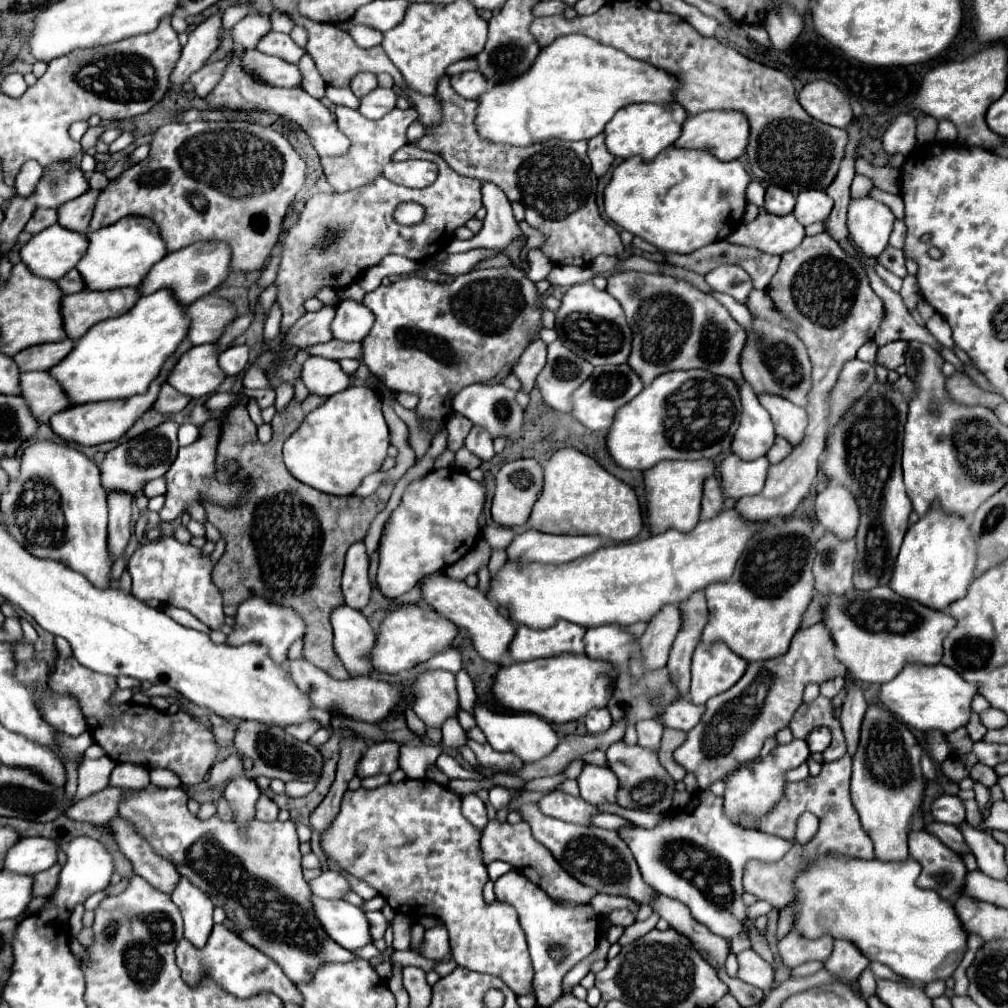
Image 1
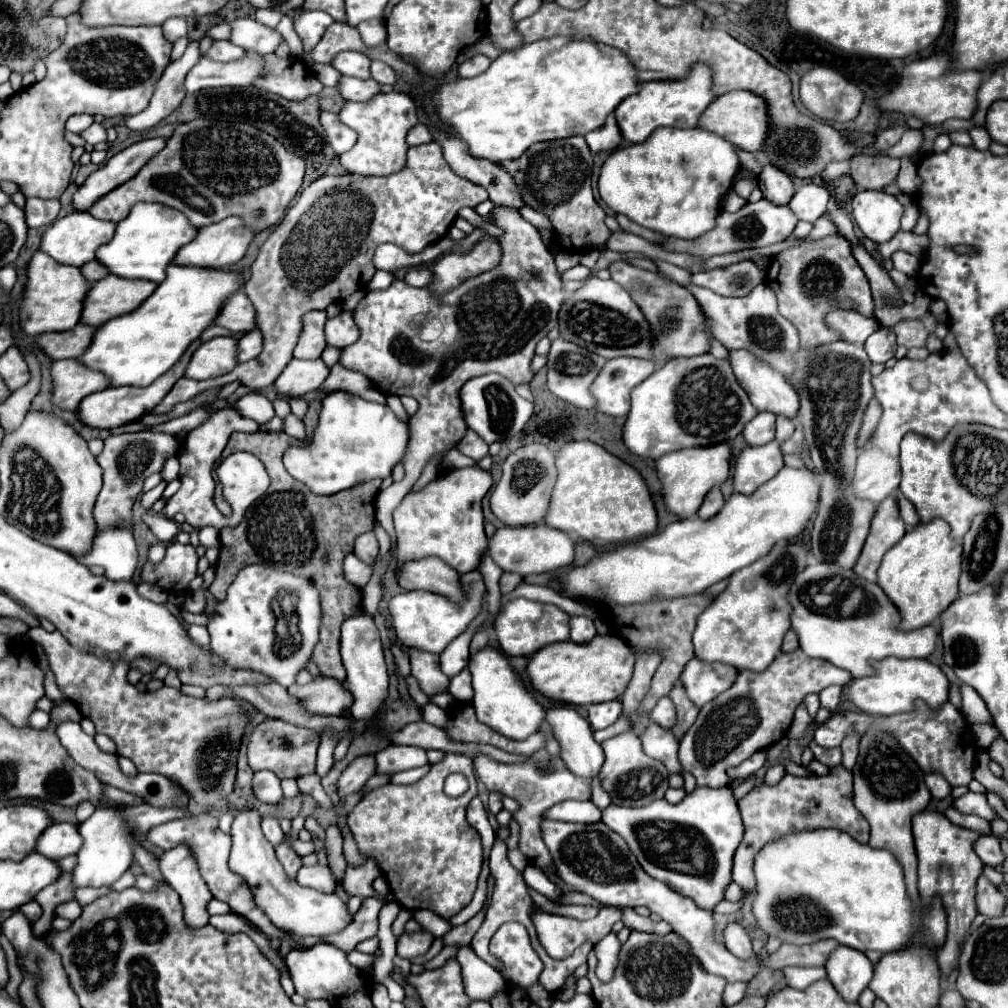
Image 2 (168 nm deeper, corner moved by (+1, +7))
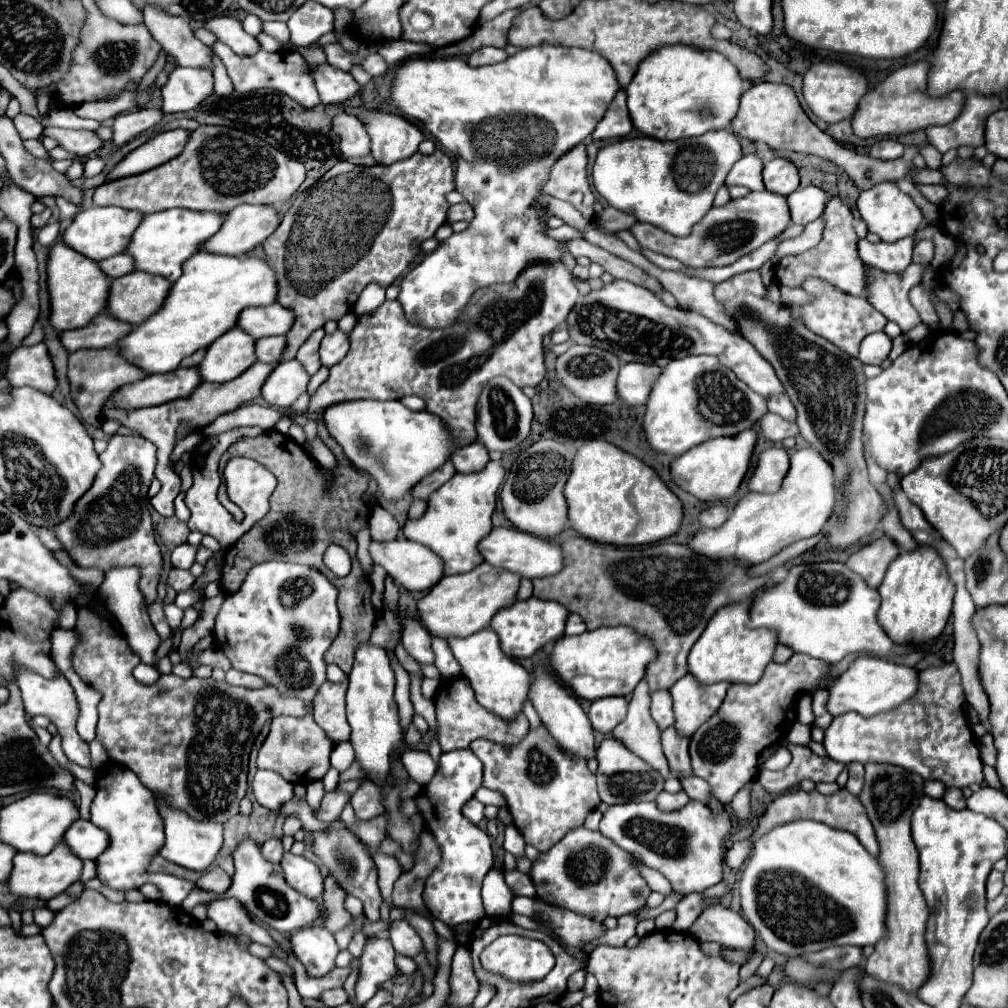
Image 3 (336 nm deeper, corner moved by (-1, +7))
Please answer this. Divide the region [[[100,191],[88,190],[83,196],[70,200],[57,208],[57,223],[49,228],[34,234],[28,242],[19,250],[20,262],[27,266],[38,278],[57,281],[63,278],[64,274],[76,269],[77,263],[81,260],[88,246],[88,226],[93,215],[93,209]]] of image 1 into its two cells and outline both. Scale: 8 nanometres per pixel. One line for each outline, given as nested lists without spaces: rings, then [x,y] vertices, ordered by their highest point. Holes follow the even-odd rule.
[[[88,190],[83,196],[70,200],[57,208],[57,223],[59,226],[78,232],[80,234],[88,233],[88,226],[93,215],[93,209],[100,191]]]
[[[55,223],[42,230],[42,232],[34,234],[28,242],[24,243],[24,246],[19,250],[20,262],[25,264],[34,276],[57,281],[70,270],[76,269],[77,263],[87,251],[87,246],[87,235],[71,232],[71,230],[67,230]]]

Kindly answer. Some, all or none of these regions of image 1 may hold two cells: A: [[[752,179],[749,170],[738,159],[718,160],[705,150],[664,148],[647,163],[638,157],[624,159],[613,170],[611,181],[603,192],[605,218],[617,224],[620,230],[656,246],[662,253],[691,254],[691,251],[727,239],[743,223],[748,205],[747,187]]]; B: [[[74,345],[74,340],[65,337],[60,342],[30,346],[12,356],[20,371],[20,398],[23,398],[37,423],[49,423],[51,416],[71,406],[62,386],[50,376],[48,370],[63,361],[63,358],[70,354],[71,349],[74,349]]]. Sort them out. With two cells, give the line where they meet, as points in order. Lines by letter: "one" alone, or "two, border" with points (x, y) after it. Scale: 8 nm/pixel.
A: one
B: two, border (47, 371), (32, 370), (20, 373)

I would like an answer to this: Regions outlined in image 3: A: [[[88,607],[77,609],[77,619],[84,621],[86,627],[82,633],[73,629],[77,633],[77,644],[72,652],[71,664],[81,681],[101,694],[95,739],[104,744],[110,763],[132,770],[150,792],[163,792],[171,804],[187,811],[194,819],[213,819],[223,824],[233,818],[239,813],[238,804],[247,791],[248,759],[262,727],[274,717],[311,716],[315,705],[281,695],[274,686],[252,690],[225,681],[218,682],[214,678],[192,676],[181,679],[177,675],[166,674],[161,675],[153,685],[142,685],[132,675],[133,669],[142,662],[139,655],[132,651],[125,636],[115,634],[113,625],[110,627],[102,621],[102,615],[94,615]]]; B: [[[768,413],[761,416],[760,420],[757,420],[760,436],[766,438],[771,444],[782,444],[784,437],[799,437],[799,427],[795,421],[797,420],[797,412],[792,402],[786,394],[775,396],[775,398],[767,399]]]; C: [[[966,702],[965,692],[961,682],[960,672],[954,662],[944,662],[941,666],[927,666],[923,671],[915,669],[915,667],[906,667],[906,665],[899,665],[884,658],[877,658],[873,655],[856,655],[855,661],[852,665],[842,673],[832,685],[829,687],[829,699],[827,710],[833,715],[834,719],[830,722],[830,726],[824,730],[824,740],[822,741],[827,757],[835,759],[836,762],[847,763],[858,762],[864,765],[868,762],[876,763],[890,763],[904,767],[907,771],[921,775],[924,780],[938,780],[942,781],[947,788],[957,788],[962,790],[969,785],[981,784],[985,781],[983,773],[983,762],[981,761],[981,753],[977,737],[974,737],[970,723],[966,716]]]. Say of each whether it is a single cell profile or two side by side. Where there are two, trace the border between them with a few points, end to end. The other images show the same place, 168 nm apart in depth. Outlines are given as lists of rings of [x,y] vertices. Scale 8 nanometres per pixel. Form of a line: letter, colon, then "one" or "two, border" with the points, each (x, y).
A: one
B: two, border (768, 412), (775, 412), (789, 422), (794, 423)
C: two, border (919, 671), (916, 692), (894, 708), (871, 716), (849, 711), (834, 717)

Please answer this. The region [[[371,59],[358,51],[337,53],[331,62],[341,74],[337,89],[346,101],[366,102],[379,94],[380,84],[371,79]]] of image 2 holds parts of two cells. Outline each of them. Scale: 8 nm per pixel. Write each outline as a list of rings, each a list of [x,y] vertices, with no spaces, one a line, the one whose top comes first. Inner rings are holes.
[[[344,51],[337,53],[331,62],[332,67],[339,71],[341,76],[355,77],[357,79],[370,79],[371,59],[358,51]]]
[[[341,76],[337,89],[346,101],[366,102],[379,94],[380,84],[374,79],[357,79],[355,77]]]

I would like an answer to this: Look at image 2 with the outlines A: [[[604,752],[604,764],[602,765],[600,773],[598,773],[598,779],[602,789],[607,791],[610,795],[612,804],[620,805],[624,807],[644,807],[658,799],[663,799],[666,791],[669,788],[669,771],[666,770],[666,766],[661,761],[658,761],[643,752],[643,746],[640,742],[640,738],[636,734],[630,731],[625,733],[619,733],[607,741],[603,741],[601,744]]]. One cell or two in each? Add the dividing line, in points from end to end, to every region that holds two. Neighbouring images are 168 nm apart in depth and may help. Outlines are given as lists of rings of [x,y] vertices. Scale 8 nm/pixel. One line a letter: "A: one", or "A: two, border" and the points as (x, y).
A: one

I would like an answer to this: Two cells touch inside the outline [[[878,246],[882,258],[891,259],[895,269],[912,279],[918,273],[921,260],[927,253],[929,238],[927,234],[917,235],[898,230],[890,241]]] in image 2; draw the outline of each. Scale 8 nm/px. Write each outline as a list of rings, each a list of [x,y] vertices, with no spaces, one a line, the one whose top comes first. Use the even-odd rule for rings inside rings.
[[[898,230],[898,233],[890,241],[878,246],[881,257],[885,259],[891,259],[897,251],[910,253],[922,259],[929,248],[929,238],[927,234],[917,235],[913,232]]]
[[[897,251],[897,253],[892,255],[891,260],[894,262],[893,267],[895,269],[908,275],[912,279],[919,271],[922,259],[910,253]]]

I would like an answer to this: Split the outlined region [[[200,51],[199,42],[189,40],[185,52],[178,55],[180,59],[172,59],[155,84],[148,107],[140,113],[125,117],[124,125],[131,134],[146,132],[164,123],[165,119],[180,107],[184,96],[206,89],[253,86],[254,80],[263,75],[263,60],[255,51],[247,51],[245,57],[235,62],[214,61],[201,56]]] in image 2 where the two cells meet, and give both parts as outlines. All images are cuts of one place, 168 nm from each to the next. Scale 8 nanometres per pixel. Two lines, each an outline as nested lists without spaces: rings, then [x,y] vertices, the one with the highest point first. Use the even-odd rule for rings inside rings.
[[[189,40],[185,52],[178,55],[180,59],[172,59],[155,84],[148,107],[140,113],[125,117],[124,125],[131,134],[146,132],[164,123],[165,119],[180,107],[185,96],[182,89],[184,79],[200,59],[200,51],[199,42]]]
[[[247,51],[246,56],[235,62],[221,62],[200,56],[188,71],[182,85],[185,96],[206,89],[253,86],[254,80],[263,75],[263,60],[259,53]]]

